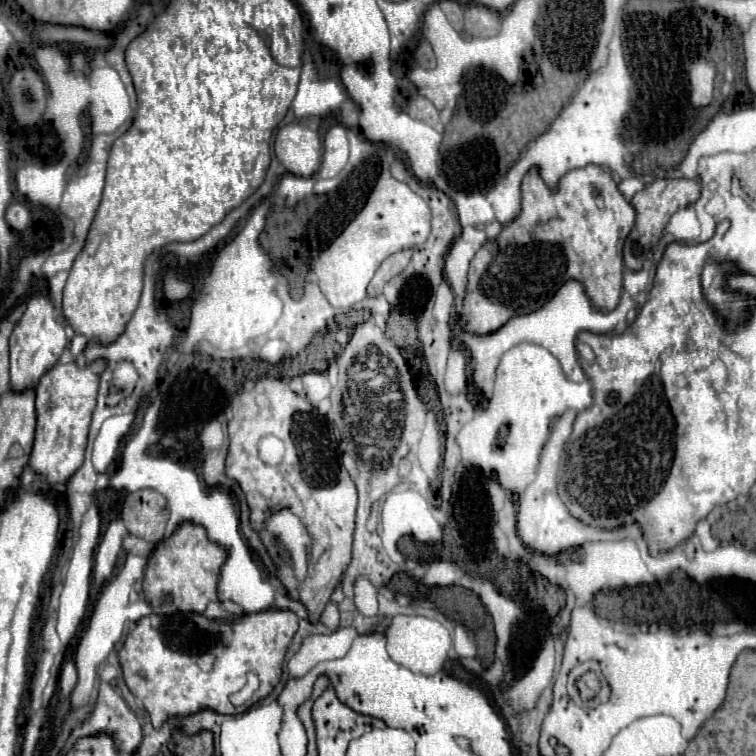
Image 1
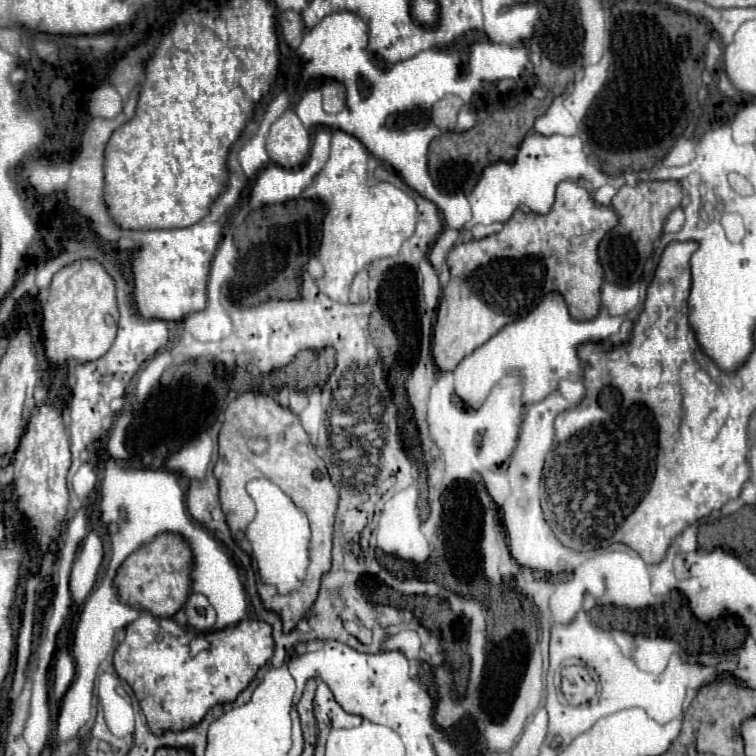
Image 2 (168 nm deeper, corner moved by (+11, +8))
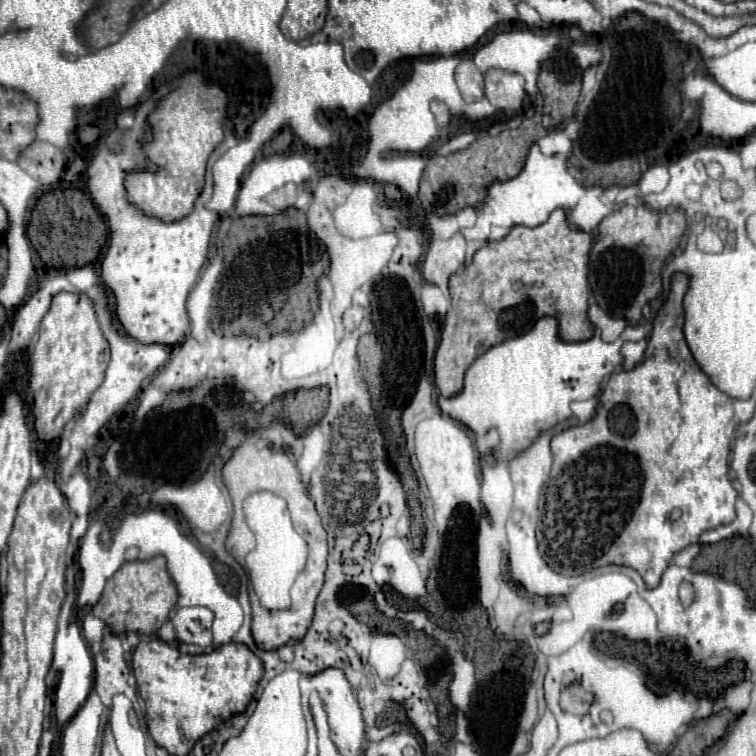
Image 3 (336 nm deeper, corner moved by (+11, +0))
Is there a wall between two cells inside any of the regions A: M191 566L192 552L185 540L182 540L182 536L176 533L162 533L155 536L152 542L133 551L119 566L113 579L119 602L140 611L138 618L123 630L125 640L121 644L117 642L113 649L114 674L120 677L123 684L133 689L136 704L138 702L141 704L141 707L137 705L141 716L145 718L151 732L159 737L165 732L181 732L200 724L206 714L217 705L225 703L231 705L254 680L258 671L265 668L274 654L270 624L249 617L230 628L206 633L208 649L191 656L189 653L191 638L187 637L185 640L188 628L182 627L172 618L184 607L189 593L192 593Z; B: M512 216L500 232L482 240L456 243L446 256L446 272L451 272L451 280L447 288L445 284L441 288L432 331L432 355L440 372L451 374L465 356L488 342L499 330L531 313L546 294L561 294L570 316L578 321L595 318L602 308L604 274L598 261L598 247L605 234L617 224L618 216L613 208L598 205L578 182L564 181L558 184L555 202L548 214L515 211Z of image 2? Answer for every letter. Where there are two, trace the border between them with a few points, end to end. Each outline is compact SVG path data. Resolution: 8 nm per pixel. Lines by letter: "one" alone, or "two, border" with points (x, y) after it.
A: two, border (140, 611), (149, 611), (159, 617), (171, 618)
B: one

